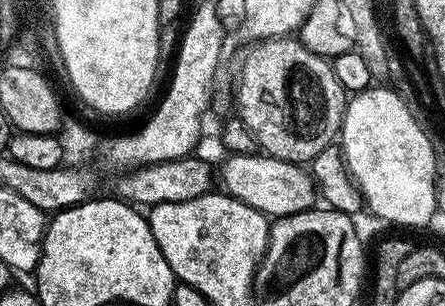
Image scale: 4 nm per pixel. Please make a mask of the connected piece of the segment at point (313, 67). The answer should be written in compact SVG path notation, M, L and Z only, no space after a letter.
M297 38L263 39L250 46L254 47L247 49L238 71L238 88L234 91L234 99L238 102L236 115L265 154L289 163L309 164L339 138L348 102L347 92L343 91L340 81L336 81L333 66L323 56L312 53Z

